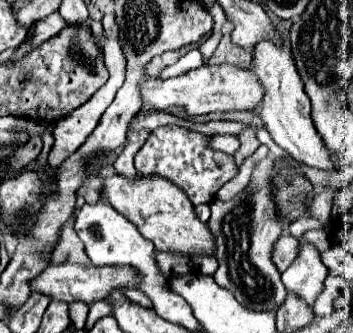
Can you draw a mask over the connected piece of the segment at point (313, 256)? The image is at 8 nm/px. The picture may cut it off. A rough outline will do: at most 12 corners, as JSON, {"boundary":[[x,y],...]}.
{"boundary":[[305,238],[281,274],[287,292],[313,306],[327,266]]}

